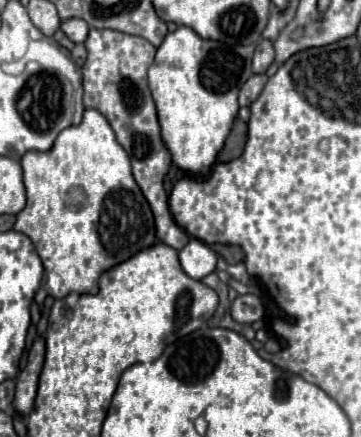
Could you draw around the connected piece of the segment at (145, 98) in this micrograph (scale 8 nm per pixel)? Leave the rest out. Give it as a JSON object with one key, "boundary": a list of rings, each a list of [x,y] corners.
{"boundary":[[[90,29],[90,35],[84,45],[88,49],[88,59],[82,67],[84,107],[98,109],[108,119],[108,123],[116,133],[118,143],[132,161],[134,179],[152,209],[158,241],[180,251],[190,241],[190,235],[176,225],[168,209],[164,177],[172,165],[172,157],[160,137],[160,123],[146,79],[148,67],[154,63],[156,47],[142,37],[126,35],[112,29]]]}

